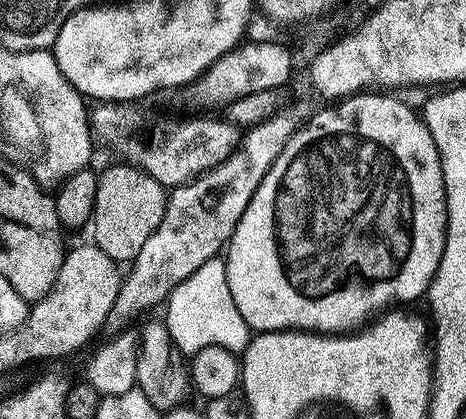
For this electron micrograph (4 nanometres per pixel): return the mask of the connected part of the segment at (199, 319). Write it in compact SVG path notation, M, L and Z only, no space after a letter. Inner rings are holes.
M219 257L205 261L197 273L185 277L185 281L181 281L181 285L171 291L165 310L167 332L175 346L187 357L195 356L206 347L224 347L241 353L253 338L245 317L241 317L241 309L237 309L233 301L233 293L229 293L227 264Z

